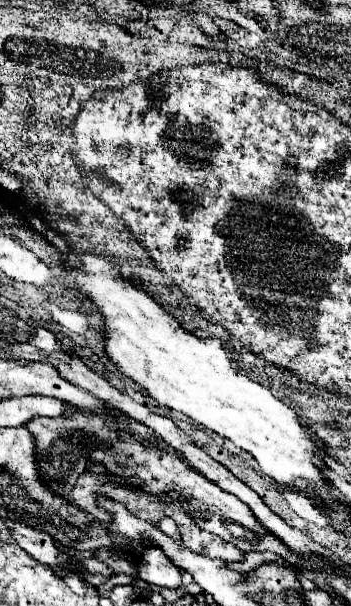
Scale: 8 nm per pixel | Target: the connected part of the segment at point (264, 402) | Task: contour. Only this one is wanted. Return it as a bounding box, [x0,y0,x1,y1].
[61,244,333,516]

